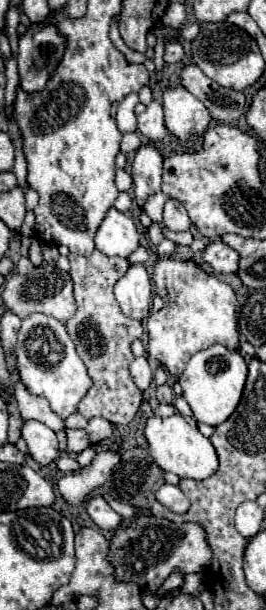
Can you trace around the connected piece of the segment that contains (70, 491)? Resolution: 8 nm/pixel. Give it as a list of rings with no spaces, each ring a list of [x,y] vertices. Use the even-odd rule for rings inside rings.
[[[113,451],[97,453],[97,457],[87,467],[83,467],[77,473],[63,475],[59,479],[57,487],[59,487],[61,497],[69,505],[85,503],[87,497],[91,495],[91,491],[101,487],[109,479],[109,475],[117,463],[119,463],[119,453],[113,453]]]

